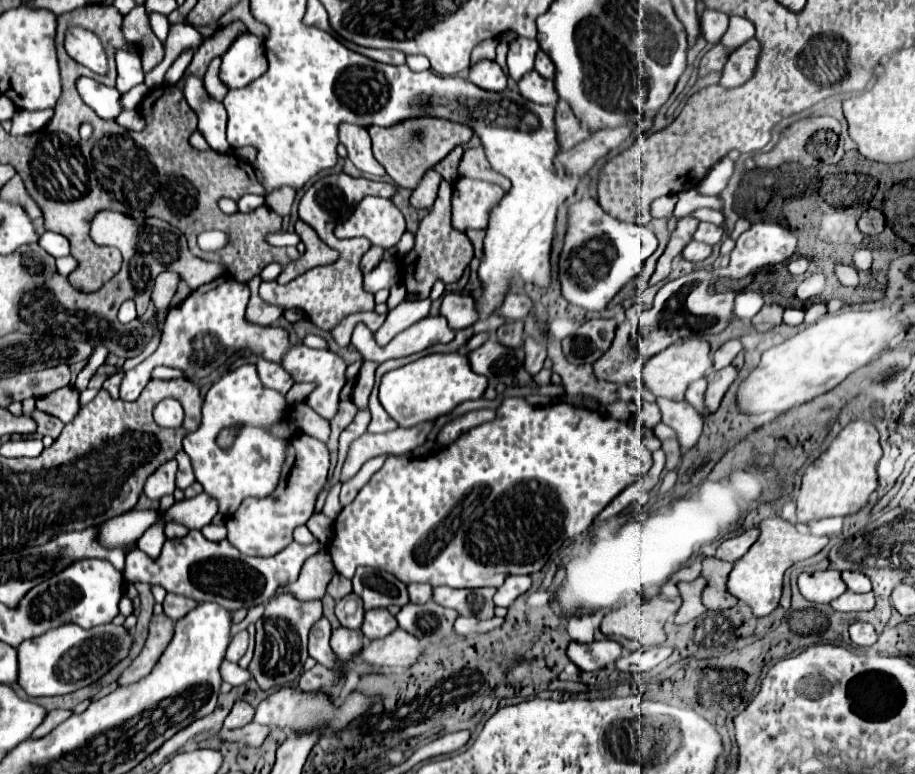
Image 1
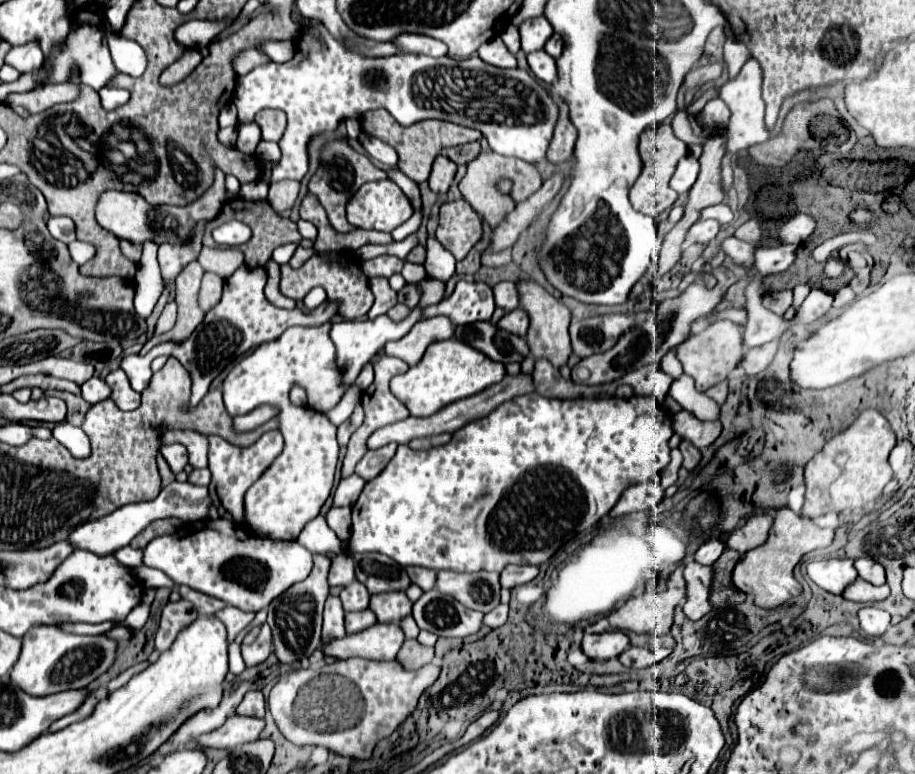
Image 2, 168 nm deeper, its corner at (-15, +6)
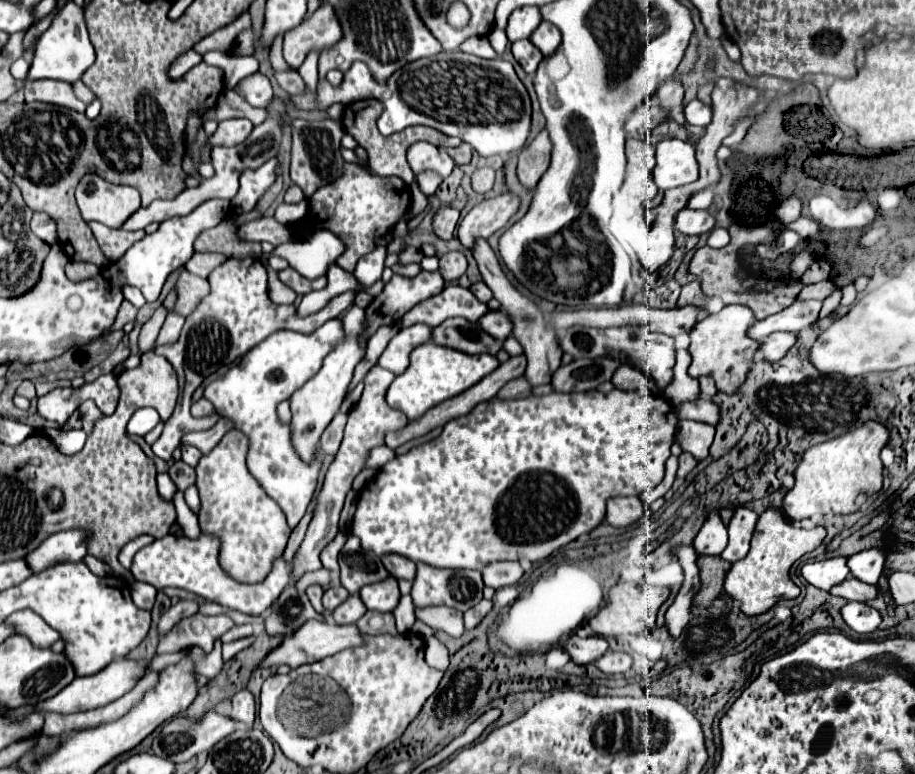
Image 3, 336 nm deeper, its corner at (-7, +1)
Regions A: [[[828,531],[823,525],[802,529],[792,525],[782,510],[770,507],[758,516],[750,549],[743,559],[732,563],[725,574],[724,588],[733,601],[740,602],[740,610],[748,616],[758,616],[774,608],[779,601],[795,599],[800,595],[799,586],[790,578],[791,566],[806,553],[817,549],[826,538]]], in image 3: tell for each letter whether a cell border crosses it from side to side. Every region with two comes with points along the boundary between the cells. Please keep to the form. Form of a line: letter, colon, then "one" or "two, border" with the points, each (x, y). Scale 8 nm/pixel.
A: one

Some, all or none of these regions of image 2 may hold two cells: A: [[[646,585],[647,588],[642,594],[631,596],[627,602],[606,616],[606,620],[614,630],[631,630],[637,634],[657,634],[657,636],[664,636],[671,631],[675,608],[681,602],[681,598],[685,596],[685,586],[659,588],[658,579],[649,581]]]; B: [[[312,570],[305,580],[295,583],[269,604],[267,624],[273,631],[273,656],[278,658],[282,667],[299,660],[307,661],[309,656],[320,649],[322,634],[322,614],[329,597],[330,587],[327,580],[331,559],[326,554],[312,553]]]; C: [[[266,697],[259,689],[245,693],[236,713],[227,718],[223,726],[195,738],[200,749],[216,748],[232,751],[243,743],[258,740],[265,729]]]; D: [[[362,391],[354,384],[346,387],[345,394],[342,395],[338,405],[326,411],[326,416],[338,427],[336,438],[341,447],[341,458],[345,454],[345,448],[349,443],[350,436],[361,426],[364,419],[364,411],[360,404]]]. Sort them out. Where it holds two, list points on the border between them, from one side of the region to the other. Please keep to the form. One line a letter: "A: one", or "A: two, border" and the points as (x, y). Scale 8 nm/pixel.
A: one
B: one
C: two, border (235, 713), (249, 715), (263, 719)
D: two, border (359, 403), (350, 415), (338, 427)

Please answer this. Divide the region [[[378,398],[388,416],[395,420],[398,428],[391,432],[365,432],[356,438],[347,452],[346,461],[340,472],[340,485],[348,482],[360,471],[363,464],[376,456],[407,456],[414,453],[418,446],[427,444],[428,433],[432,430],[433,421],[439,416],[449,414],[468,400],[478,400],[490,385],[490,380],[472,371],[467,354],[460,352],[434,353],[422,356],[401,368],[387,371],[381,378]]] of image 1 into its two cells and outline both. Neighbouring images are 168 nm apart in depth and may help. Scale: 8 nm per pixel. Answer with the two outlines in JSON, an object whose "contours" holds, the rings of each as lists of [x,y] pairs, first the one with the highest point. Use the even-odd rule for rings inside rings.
{"contours":[[[[460,352],[422,356],[401,368],[387,371],[381,379],[378,394],[380,404],[402,428],[436,421],[439,416],[449,414],[463,402],[482,398],[491,383],[472,371],[468,355]]],[[[427,422],[410,428],[398,427],[383,434],[365,432],[350,444],[340,472],[340,485],[356,476],[363,464],[371,458],[381,455],[403,457],[416,452],[415,448],[427,444],[427,436],[432,427],[433,422]]]]}

